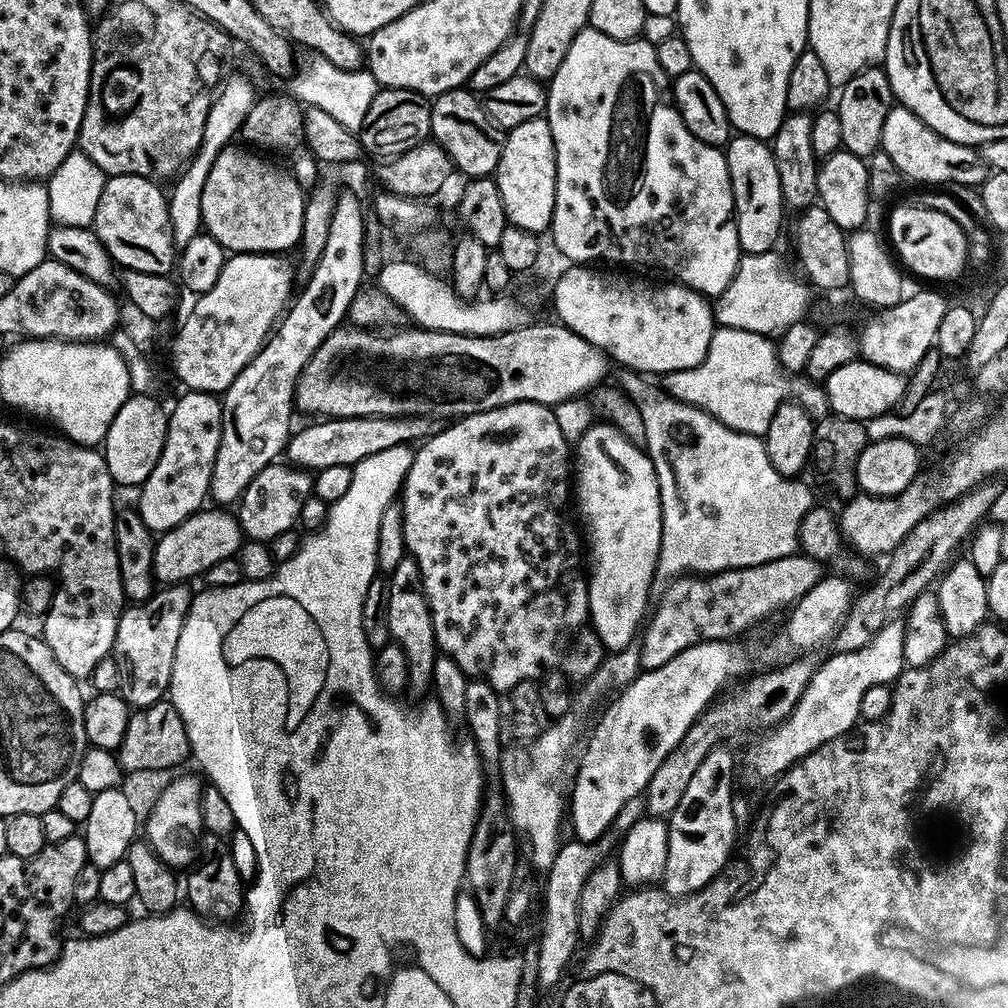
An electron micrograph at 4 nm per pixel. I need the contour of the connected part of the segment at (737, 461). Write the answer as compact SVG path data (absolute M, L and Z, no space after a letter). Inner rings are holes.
M657 392L646 393L642 401L644 448L658 474L662 506L662 542L656 563L657 577L675 578L725 572L731 568L753 568L793 555L798 548L799 524L814 506L803 479L780 476L766 454L761 437L736 432L708 412L673 399L668 392Z

